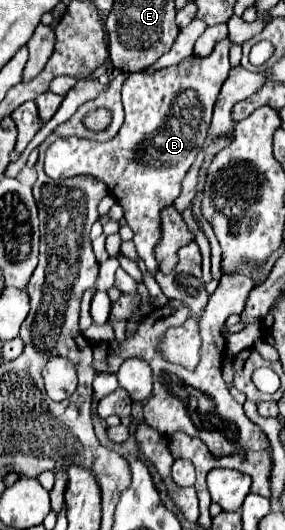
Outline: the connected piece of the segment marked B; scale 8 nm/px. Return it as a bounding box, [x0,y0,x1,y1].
[44,38,230,274]

